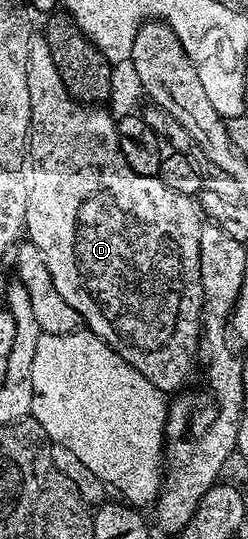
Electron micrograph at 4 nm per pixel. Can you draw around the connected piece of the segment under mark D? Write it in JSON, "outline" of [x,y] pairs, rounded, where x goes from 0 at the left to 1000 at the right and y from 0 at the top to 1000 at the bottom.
{"outline":[[[173,67],[133,69],[113,106],[113,154],[121,156],[121,245],[113,247],[113,282],[105,288],[105,408],[97,427],[109,447],[133,449],[169,468],[185,482],[185,497],[202,497],[202,512],[218,512],[218,534],[234,534],[250,557],[323,583],[327,599],[407,631],[492,668],[508,668],[544,686],[573,690],[589,705],[665,727],[710,727],[758,701],[774,686],[774,664],[798,657],[798,629],[815,620],[815,570],[823,544],[806,525],[806,455],[798,438],[815,417],[815,391],[794,369],[770,360],[702,356],[637,327],[573,327],[524,312],[508,289],[484,273],[484,243],[472,221],[387,193],[343,193],[310,186],[290,169],[274,165],[234,126],[218,104],[194,87],[194,72]]]}

